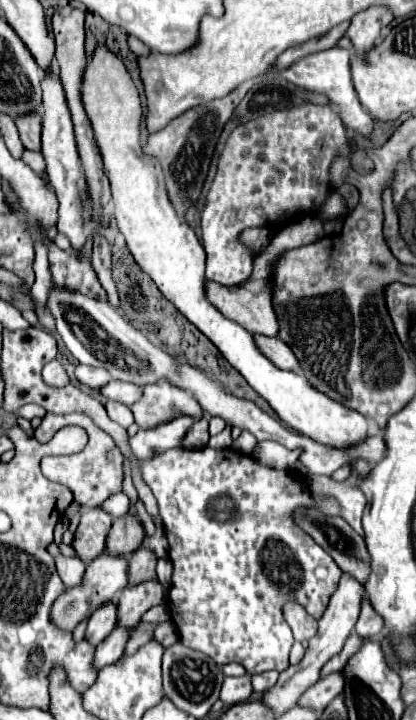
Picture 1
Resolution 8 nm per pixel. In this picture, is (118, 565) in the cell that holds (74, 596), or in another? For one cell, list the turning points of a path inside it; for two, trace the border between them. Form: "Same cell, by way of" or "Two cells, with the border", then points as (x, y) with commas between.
Same cell, by way of (96, 576)

